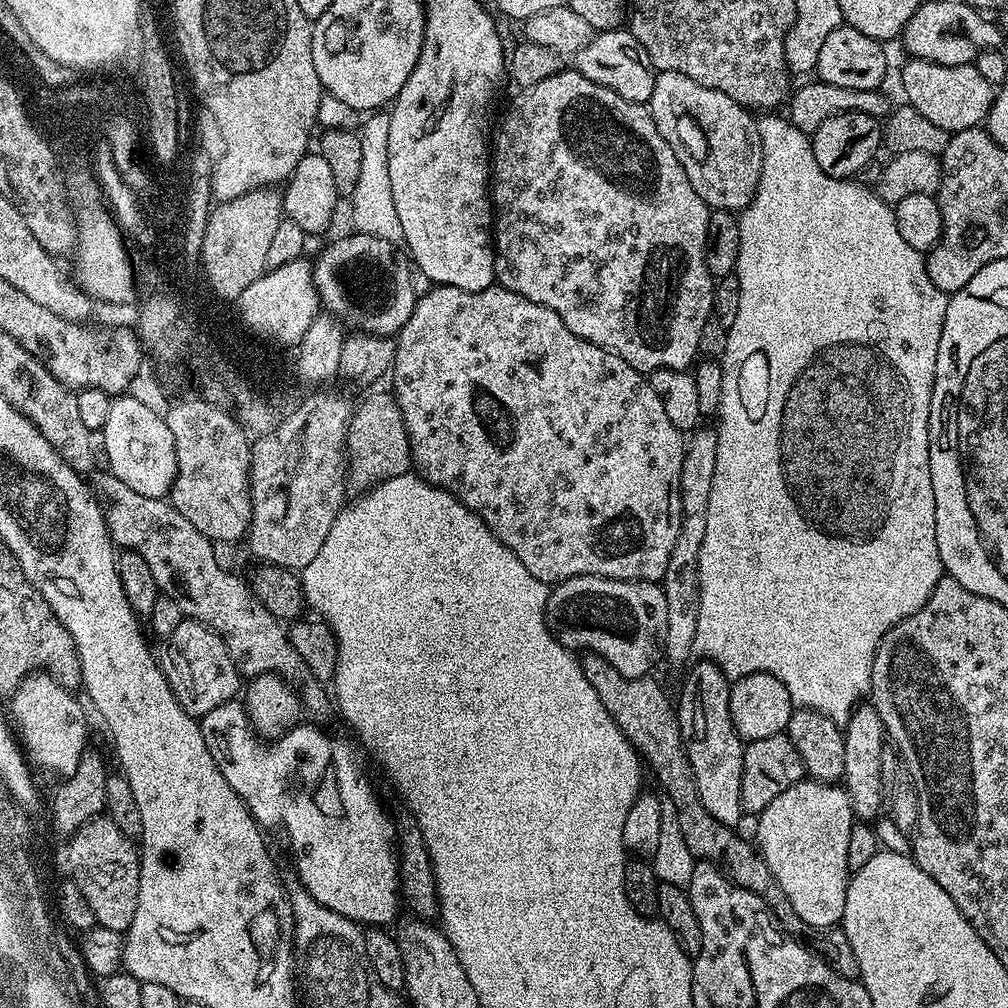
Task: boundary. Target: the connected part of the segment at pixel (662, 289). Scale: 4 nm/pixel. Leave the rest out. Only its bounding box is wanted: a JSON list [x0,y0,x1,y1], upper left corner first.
[490,70,714,374]

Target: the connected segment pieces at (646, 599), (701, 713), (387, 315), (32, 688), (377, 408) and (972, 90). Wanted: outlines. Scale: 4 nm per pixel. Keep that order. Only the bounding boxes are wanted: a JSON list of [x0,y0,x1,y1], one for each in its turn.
[[544,576,667,678],[675,658,745,828],[314,232,418,337],[10,670,89,778],[346,393,412,490],[900,58,997,134]]

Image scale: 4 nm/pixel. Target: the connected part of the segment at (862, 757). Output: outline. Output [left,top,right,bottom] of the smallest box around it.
[842,703,886,821]

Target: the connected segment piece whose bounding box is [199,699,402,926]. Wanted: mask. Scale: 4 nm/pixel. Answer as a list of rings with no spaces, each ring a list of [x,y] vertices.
[[[239,699],[227,700],[222,706],[214,706],[210,714],[199,717],[202,738],[206,738],[206,750],[210,750],[210,758],[222,770],[222,778],[230,782],[230,786],[242,798],[242,802],[248,807],[248,812],[256,819],[261,829],[281,828],[284,836],[288,839],[288,852],[292,855],[292,864],[296,867],[296,876],[299,887],[306,891],[319,904],[326,906],[326,910],[334,910],[334,914],[342,914],[342,918],[350,918],[355,924],[361,926],[388,926],[395,918],[396,911],[402,908],[402,897],[400,895],[400,865],[398,863],[398,852],[394,845],[397,843],[396,828],[392,825],[392,820],[380,809],[380,804],[376,801],[376,792],[372,789],[372,784],[368,781],[368,776],[364,773],[364,768],[360,765],[360,760],[356,757],[357,745],[351,739],[343,740],[340,736],[331,736],[328,732],[323,732],[320,728],[315,728],[312,724],[300,722],[295,727],[285,732],[269,742],[261,738],[257,731],[252,727],[248,719],[247,710]]]

